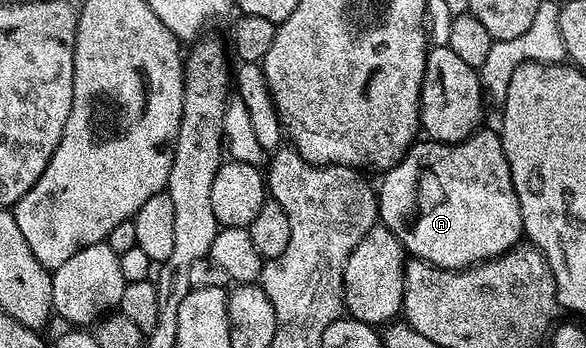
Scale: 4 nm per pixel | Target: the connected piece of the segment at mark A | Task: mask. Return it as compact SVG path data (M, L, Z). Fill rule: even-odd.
M477 131L474 138L459 140L451 146L425 139L421 148L409 148L393 168L383 173L384 181L378 184L379 223L393 232L404 245L405 253L415 259L438 268L470 268L477 262L493 260L501 252L507 252L518 238L524 236L514 182L509 177L508 163L500 151L499 139L484 131Z

